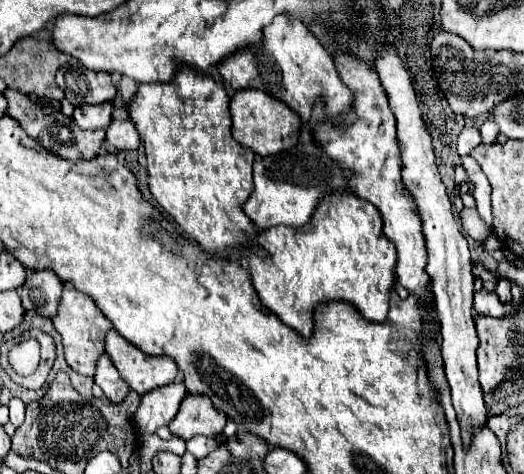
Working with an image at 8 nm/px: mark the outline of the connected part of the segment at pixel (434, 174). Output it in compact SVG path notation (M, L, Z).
M394 48L384 50L384 54L376 60L376 72L388 94L392 112L398 120L396 128L398 128L398 144L402 152L402 180L408 192L414 196L422 224L424 224L426 250L428 250L426 272L432 280L434 308L436 308L436 318L440 322L444 370L446 370L448 384L452 388L452 404L456 408L458 422L462 428L462 440L464 440L464 446L468 446L472 432L486 422L486 406L484 406L484 396L478 382L478 366L476 366L478 336L476 336L474 318L472 318L474 274L472 274L470 250L452 214L452 204L450 204L450 198L446 196L446 186L440 180L436 158L432 152L432 138L426 132L422 114L418 110L418 100L416 100L410 76Z

